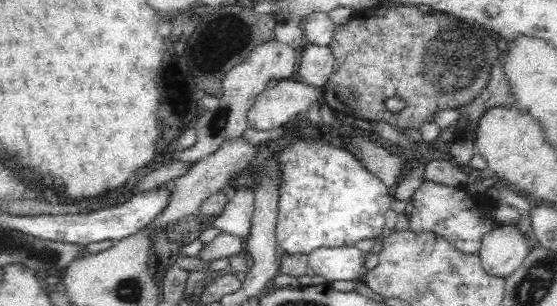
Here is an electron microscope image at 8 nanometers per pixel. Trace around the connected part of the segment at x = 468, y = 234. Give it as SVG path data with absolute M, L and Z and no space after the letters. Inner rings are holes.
M426 179L411 196L413 209L408 219L409 230L416 234L434 232L448 240L458 251L479 255L482 237L498 224L488 219L487 213L491 209L491 204L484 198L470 195L466 187L466 184L450 187Z

